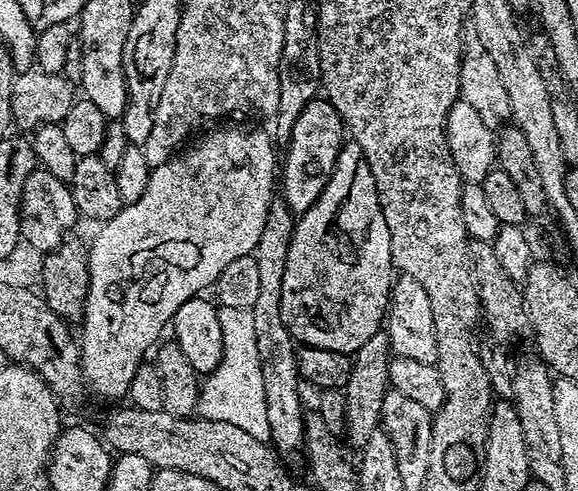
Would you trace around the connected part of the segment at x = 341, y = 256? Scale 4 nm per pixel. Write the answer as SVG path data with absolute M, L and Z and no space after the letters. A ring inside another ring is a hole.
M348 140L339 147L327 186L313 207L306 209L296 220L281 279L281 319L296 342L353 355L369 335L380 332L392 280L389 227L385 227L385 215L381 215L377 187L373 183L369 163L365 163L365 155L361 155L361 147ZM303 273L319 273L319 277L303 277ZM311 281L315 281L315 289L319 289L319 293L311 289ZM307 289L311 289L311 293L307 293ZM323 293L327 293L327 297L323 297ZM315 309L331 309L331 313L315 313Z

